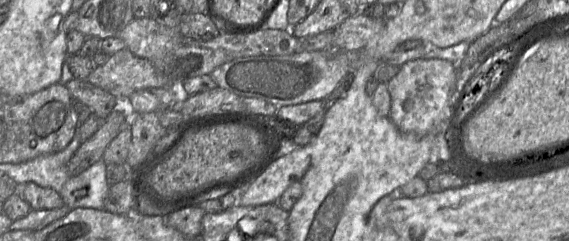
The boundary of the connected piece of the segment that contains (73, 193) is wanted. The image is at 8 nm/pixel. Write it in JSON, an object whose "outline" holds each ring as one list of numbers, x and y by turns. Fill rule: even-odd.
{"outline":[[100,160,82,173,71,176,58,192,64,204,73,208,104,209,110,184,106,177,106,163]]}

